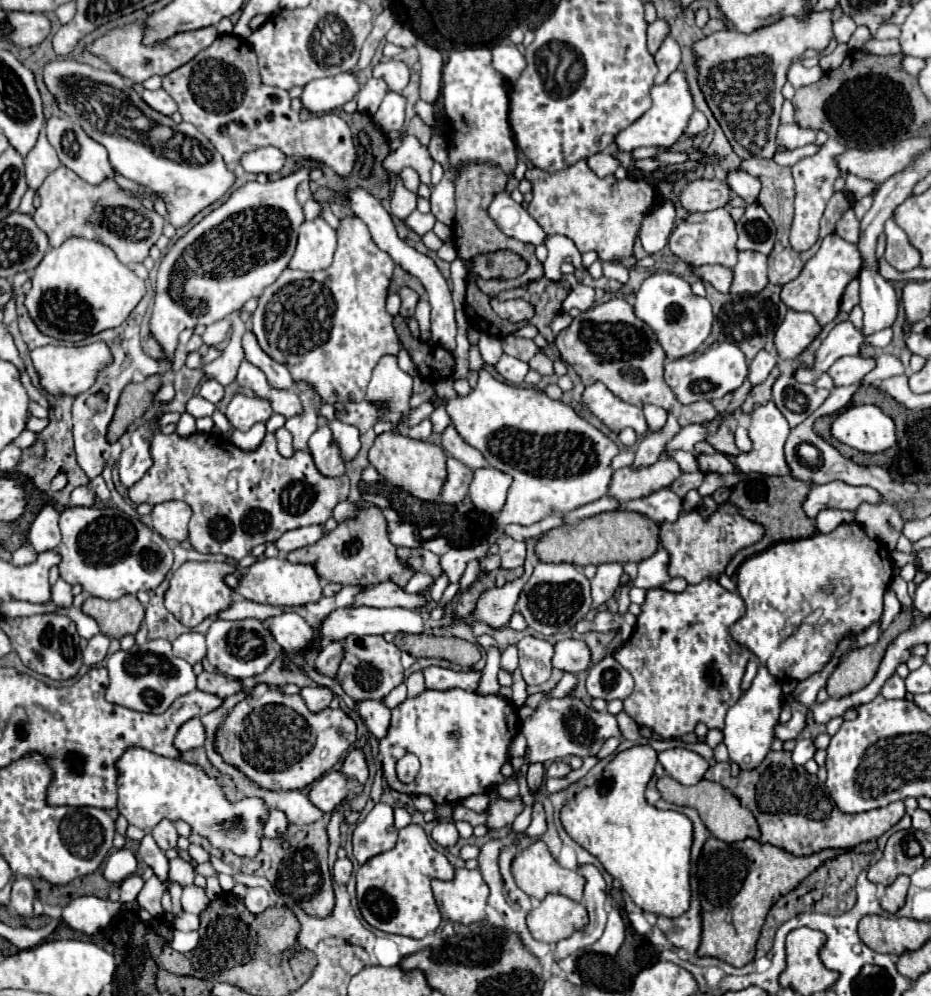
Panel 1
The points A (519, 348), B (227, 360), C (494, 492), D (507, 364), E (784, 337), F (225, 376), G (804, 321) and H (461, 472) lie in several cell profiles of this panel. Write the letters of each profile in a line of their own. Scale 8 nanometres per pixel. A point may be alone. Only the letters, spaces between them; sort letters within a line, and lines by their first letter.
A
B F
C
D
E G
H

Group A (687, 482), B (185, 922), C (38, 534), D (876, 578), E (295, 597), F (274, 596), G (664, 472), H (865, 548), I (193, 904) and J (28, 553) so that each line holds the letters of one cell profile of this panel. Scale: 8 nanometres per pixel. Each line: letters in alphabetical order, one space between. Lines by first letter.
A
B
C
D H
E F
G
I
J

